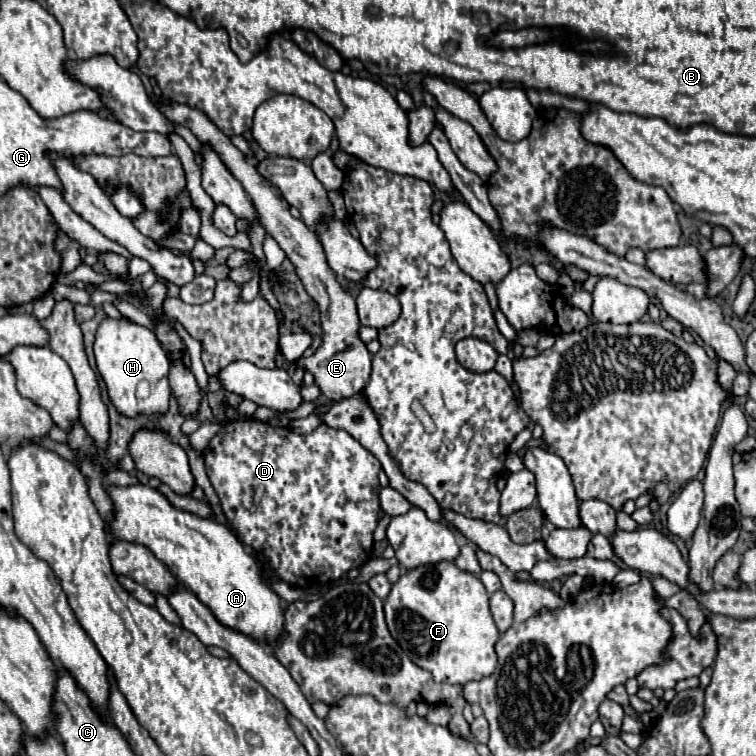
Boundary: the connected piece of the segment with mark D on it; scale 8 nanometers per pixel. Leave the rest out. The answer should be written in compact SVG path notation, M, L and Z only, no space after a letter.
M240 418L240 420L228 422L210 440L210 444L206 446L206 450L202 452L202 456L204 456L204 462L206 462L208 478L210 478L212 486L214 486L214 490L216 490L216 494L220 496L222 510L224 510L226 518L230 520L232 528L236 530L240 542L244 546L250 546L250 548L262 552L280 580L288 582L290 586L298 586L298 588L318 588L318 586L324 586L328 582L332 582L332 580L344 578L352 568L358 568L358 566L362 566L362 564L366 564L370 560L372 546L374 546L372 534L374 534L374 528L378 524L378 512L380 512L380 502L378 502L378 492L380 492L378 472L382 470L382 466L380 466L378 458L372 452L368 452L358 440L354 440L348 432L334 430L334 428L326 426L326 424L320 424L314 432L302 436L302 434L292 432L290 428L272 426L268 422L260 422L260 420L254 420L254 418Z

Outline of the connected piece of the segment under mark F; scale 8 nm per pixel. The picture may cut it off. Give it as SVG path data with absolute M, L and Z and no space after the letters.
M440 562L408 570L384 602L392 638L408 658L428 670L436 682L468 684L490 676L496 668L494 646L500 632L488 608L488 594L478 576L462 572L454 562Z

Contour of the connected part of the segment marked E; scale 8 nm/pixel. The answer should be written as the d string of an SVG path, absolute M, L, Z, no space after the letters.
M172 100L158 102L158 108L168 120L190 128L200 142L210 144L222 156L228 170L234 174L236 180L240 180L246 194L250 196L250 200L252 200L252 204L254 204L254 208L256 208L256 212L260 216L260 222L264 224L266 232L284 250L288 260L294 264L296 274L302 280L306 292L318 302L320 318L322 318L322 344L312 356L294 360L294 366L304 368L306 372L310 372L314 376L314 380L316 380L316 386L322 390L322 396L328 398L330 402L338 402L338 400L352 398L354 394L358 394L364 388L364 384L368 384L368 380L370 380L372 354L368 352L366 344L358 338L360 320L358 320L358 312L356 312L356 300L338 282L336 274L328 266L326 256L324 256L324 248L320 248L320 240L316 240L314 230L310 230L300 218L294 218L288 212L290 206L280 196L278 188L274 184L270 184L268 180L264 180L264 176L260 176L256 172L256 166L246 162L246 156L228 140L228 136L224 136L224 132L220 132L212 124L212 120L208 120L208 116L204 116L204 112L200 112L196 108L190 108L186 104L176 104Z

